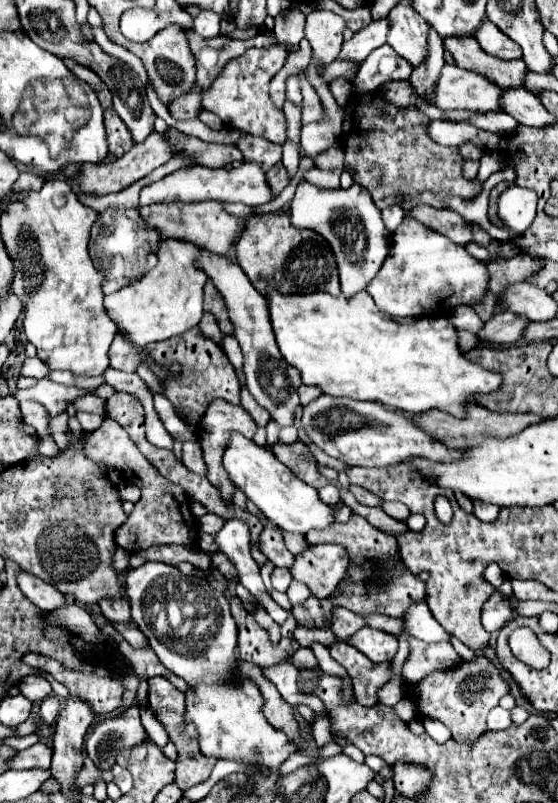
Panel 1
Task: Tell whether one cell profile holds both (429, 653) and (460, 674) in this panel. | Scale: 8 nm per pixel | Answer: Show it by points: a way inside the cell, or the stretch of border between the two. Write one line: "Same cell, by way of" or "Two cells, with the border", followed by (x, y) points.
Two cells, with the border (405, 682), (418, 683), (418, 680), (424, 679), (433, 671), (447, 670), (448, 668), (454, 667), (456, 664), (461, 663), (462, 660)

